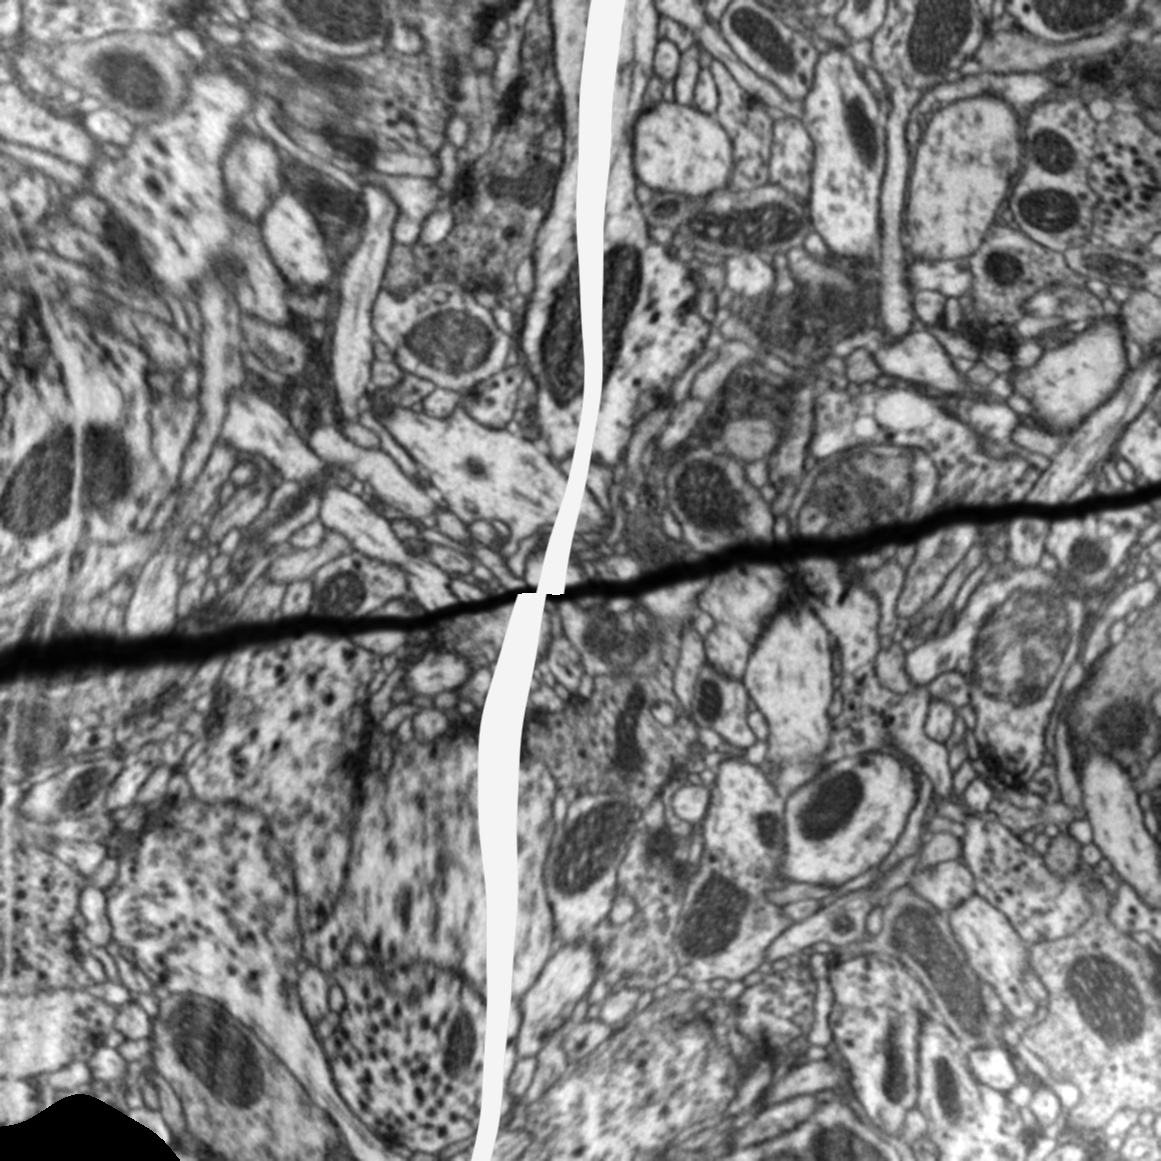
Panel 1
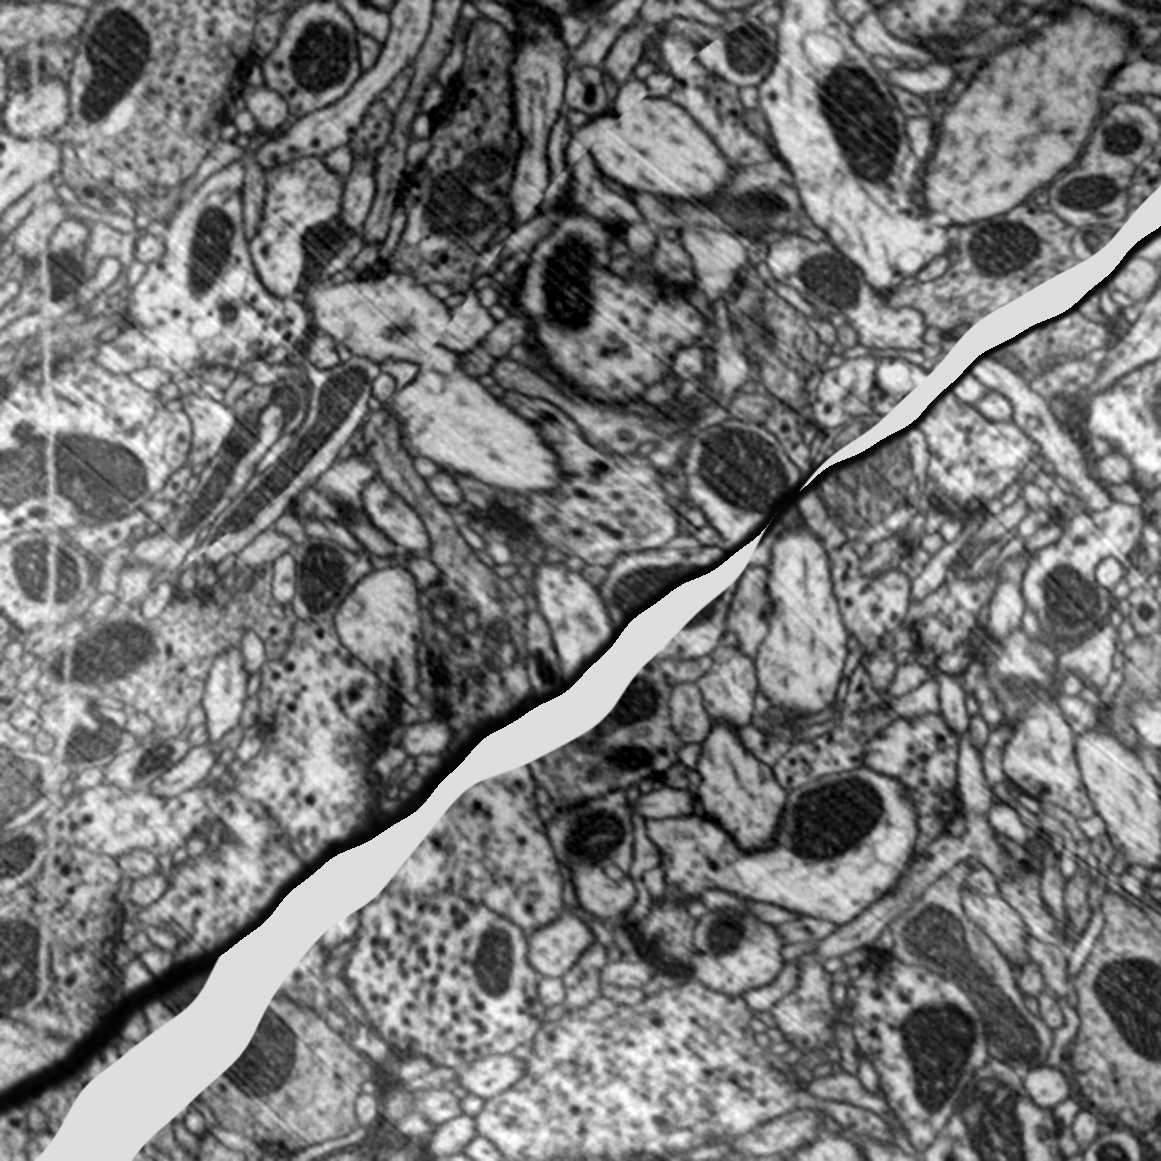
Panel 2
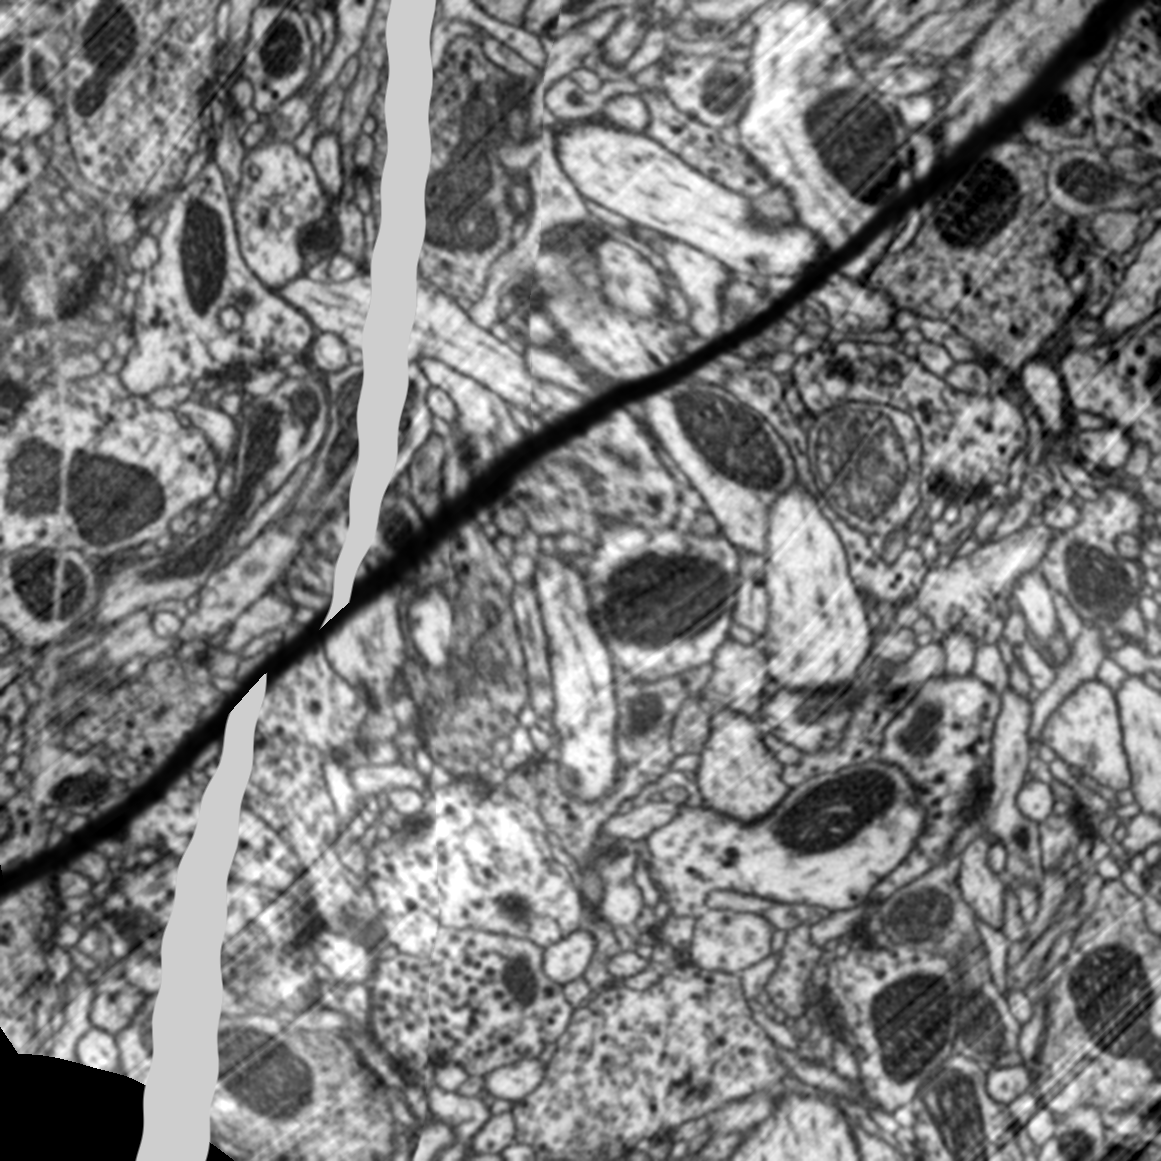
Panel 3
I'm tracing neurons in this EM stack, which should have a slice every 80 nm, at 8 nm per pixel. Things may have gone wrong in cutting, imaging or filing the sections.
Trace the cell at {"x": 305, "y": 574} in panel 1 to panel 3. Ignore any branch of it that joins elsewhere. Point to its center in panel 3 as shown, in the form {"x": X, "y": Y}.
{"x": 272, "y": 612}

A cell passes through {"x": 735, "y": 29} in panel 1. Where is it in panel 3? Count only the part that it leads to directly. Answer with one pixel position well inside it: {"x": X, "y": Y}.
{"x": 709, "y": 90}

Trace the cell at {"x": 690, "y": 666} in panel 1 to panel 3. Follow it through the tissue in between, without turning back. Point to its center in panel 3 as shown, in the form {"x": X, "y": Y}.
{"x": 692, "y": 730}

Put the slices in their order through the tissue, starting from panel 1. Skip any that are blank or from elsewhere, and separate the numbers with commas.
1, 2, 3

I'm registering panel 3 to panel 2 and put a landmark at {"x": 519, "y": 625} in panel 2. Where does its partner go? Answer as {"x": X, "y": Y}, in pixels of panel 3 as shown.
{"x": 509, "y": 617}

